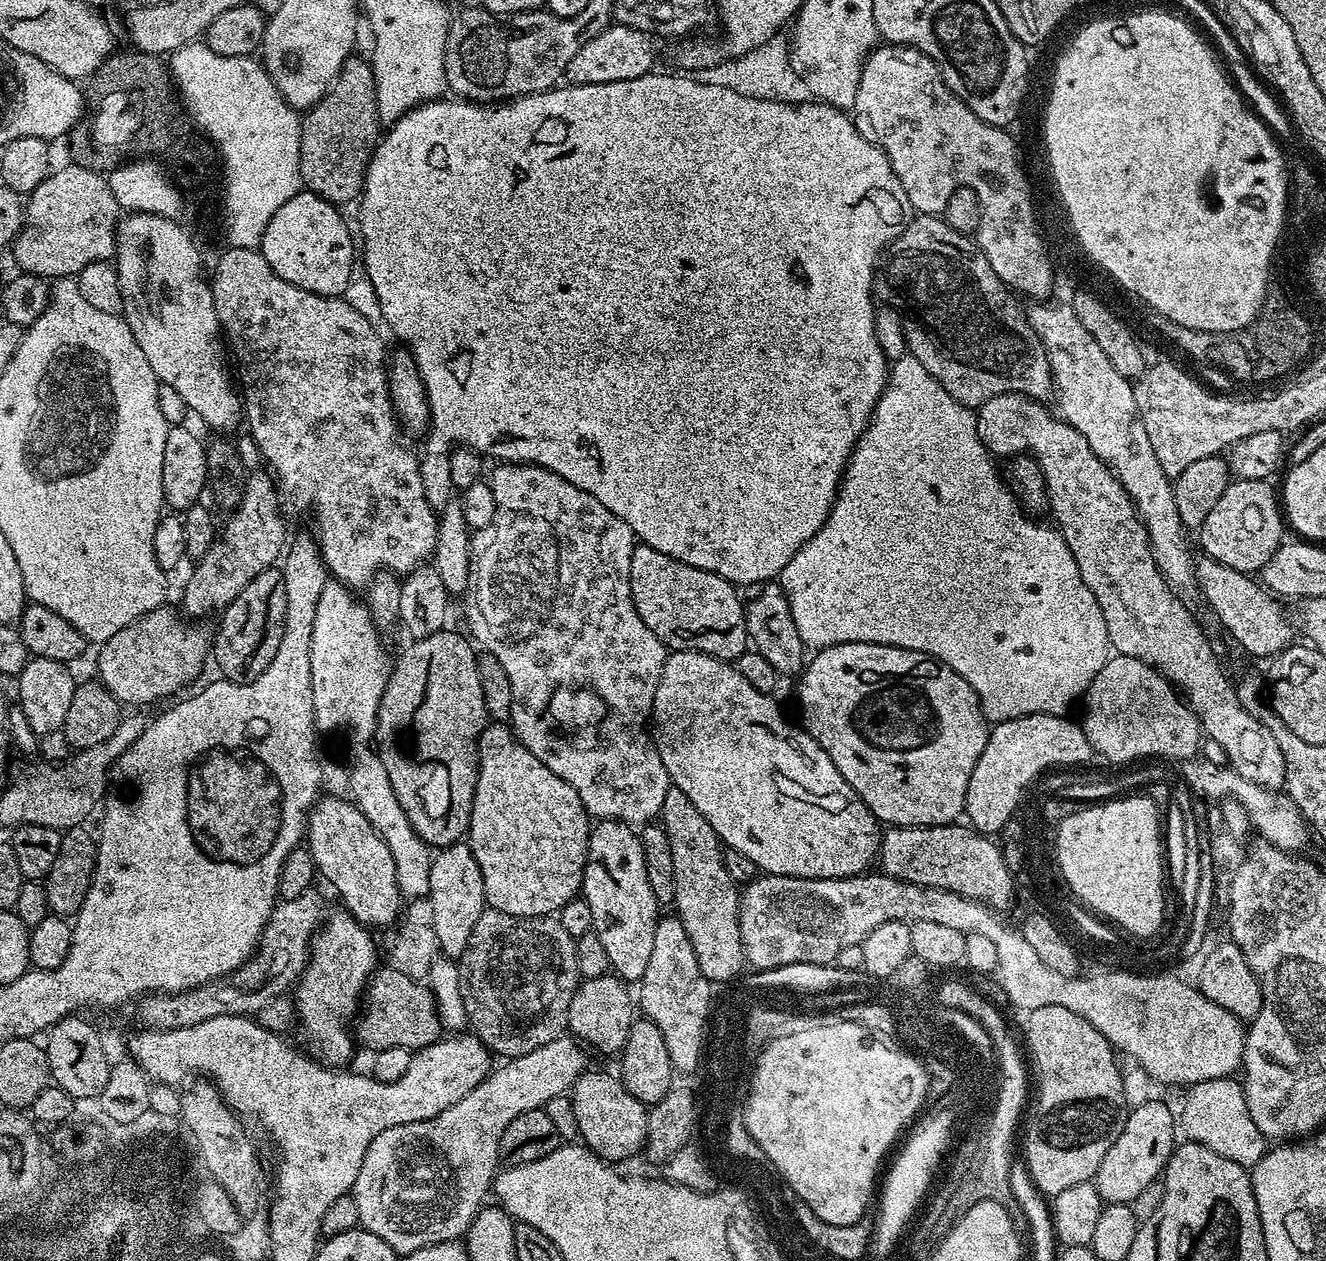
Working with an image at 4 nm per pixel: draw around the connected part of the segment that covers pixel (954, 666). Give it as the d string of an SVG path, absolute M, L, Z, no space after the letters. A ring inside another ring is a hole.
M909 354L895 361L886 384L868 427L864 429L852 450L852 457L848 459L844 479L840 481L840 491L836 493L836 501L832 504L832 512L826 518L824 527L814 534L814 538L810 538L810 542L806 542L806 546L802 546L802 550L798 550L798 554L794 554L794 558L790 558L790 562L786 562L778 577L780 587L788 596L794 624L798 626L802 642L812 650L850 642L889 644L934 656L950 666L954 674L961 676L967 687L974 689L984 708L984 715L992 722L1013 720L1030 714L1068 716L1076 699L1078 704L1094 682L1098 670L1106 666L1110 655L1102 606L1098 606L1098 598L1090 594L1090 586L1082 582L1082 574L1078 570L1078 562L1074 562L1074 554L1070 554L1070 546L1066 546L1059 528L1047 528L1025 511L1005 477L996 473L997 461L978 438L976 412L959 404L934 378L934 374L930 374L930 370L918 362L918 358Z

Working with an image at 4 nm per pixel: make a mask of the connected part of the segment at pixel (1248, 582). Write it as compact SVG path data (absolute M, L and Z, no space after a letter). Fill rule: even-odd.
M1201 555L1195 561L1196 584L1212 607L1220 624L1252 656L1275 658L1293 643L1292 624L1279 599L1273 596L1259 579L1249 573L1230 570L1214 558Z

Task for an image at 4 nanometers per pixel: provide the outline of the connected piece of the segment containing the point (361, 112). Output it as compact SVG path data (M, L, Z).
M351 56L343 64L342 70L336 76L335 82L326 95L301 119L299 138L301 183L319 194L324 200L337 206L344 206L344 203L350 201L353 203L363 191L365 171L368 169L369 160L376 145L379 144L381 132L382 123L378 114L375 76L371 63L363 57Z

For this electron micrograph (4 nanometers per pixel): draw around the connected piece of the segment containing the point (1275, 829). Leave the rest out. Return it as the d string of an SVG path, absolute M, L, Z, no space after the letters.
M1193 758L1187 761L1188 776L1192 780L1196 780L1200 776L1205 790L1212 792L1213 801L1219 802L1225 798L1231 798L1242 802L1242 806L1246 806L1246 814L1250 818L1253 829L1257 833L1260 832L1259 835L1263 839L1269 840L1271 844L1278 846L1284 852L1304 850L1300 848L1304 848L1308 844L1310 825L1287 794L1275 788L1263 788L1254 782L1244 780L1238 773L1233 772L1231 767L1225 766L1223 763L1220 765L1215 764L1212 760L1200 759Z

